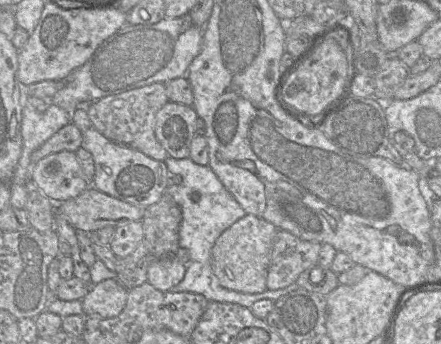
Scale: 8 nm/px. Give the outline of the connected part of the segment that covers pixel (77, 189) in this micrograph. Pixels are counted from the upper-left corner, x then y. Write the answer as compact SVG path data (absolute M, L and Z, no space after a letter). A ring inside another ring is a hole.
M75 152L50 154L32 165L31 180L53 203L61 203L82 194L91 186Z

